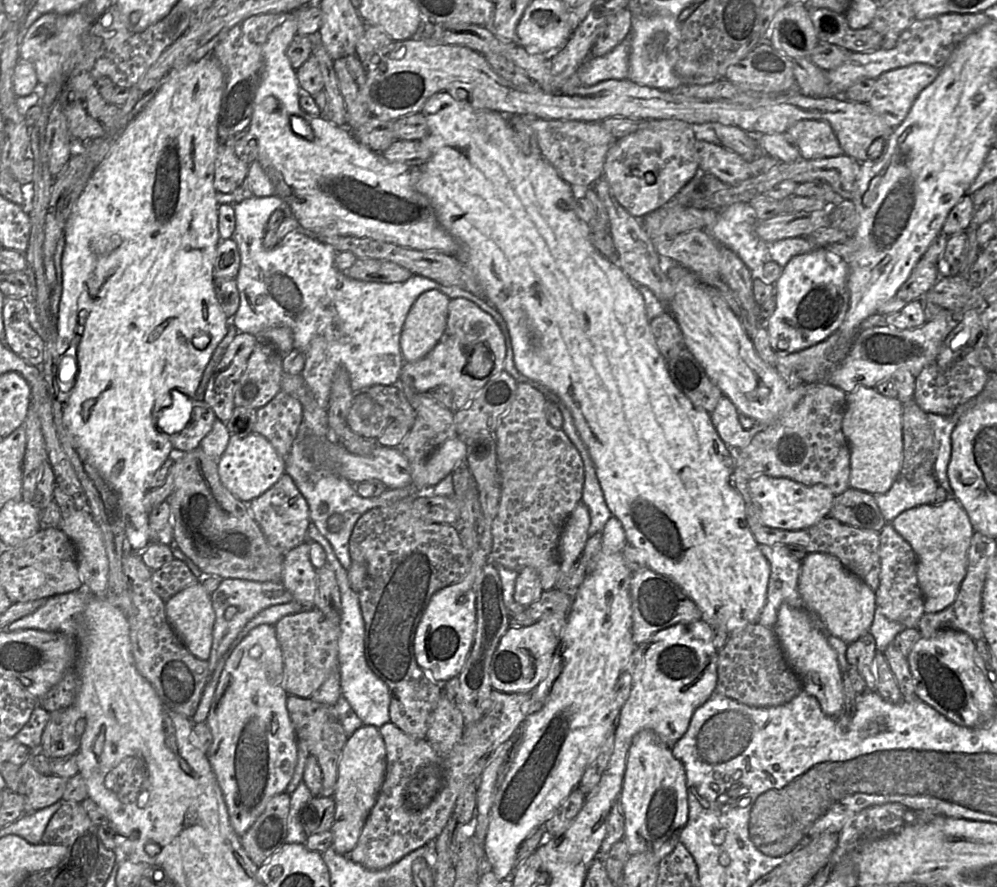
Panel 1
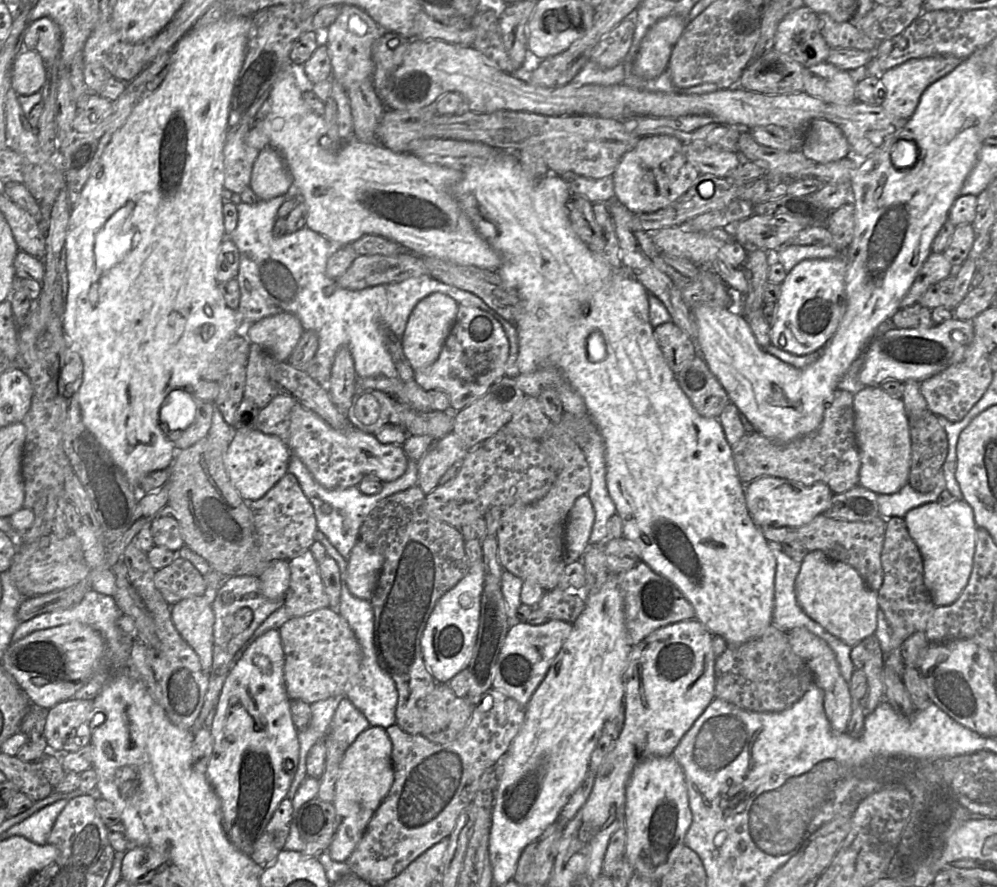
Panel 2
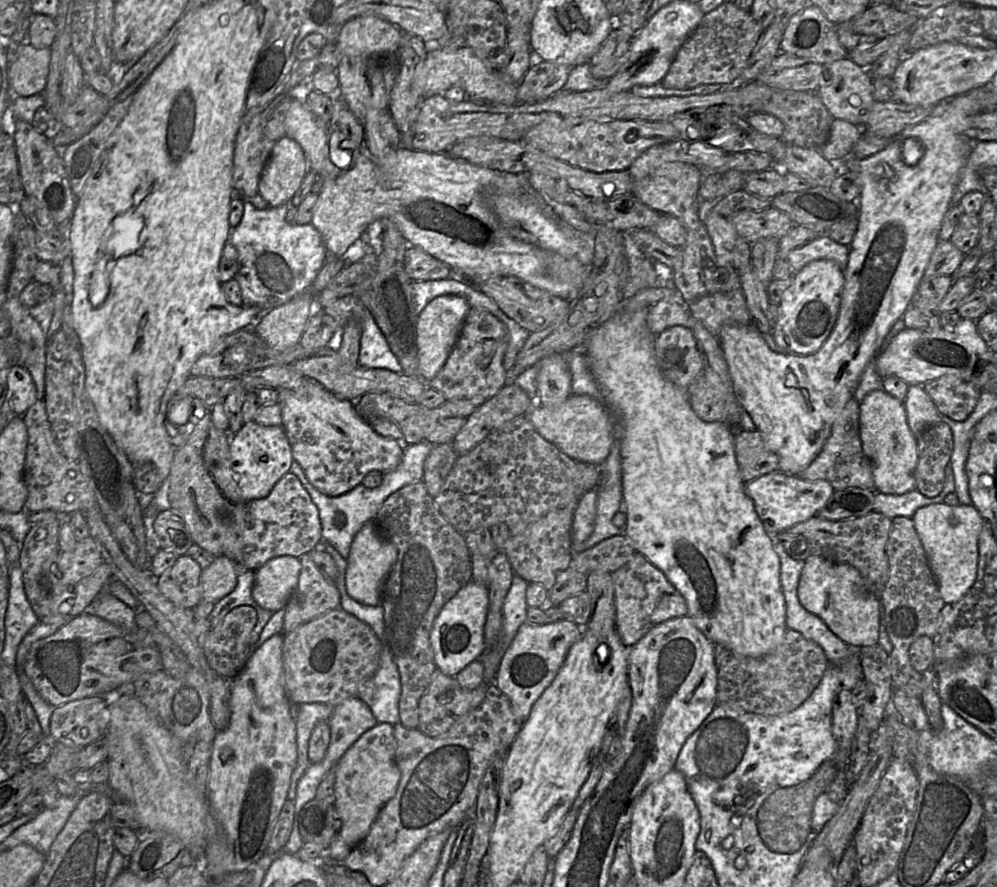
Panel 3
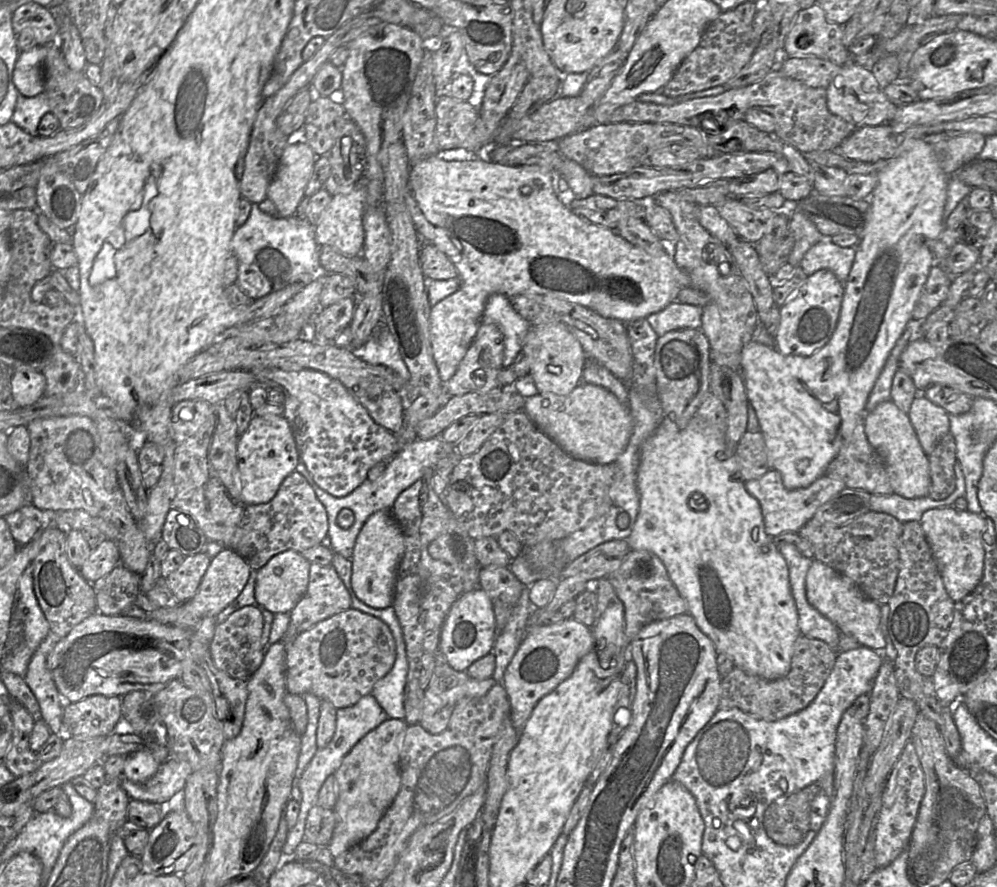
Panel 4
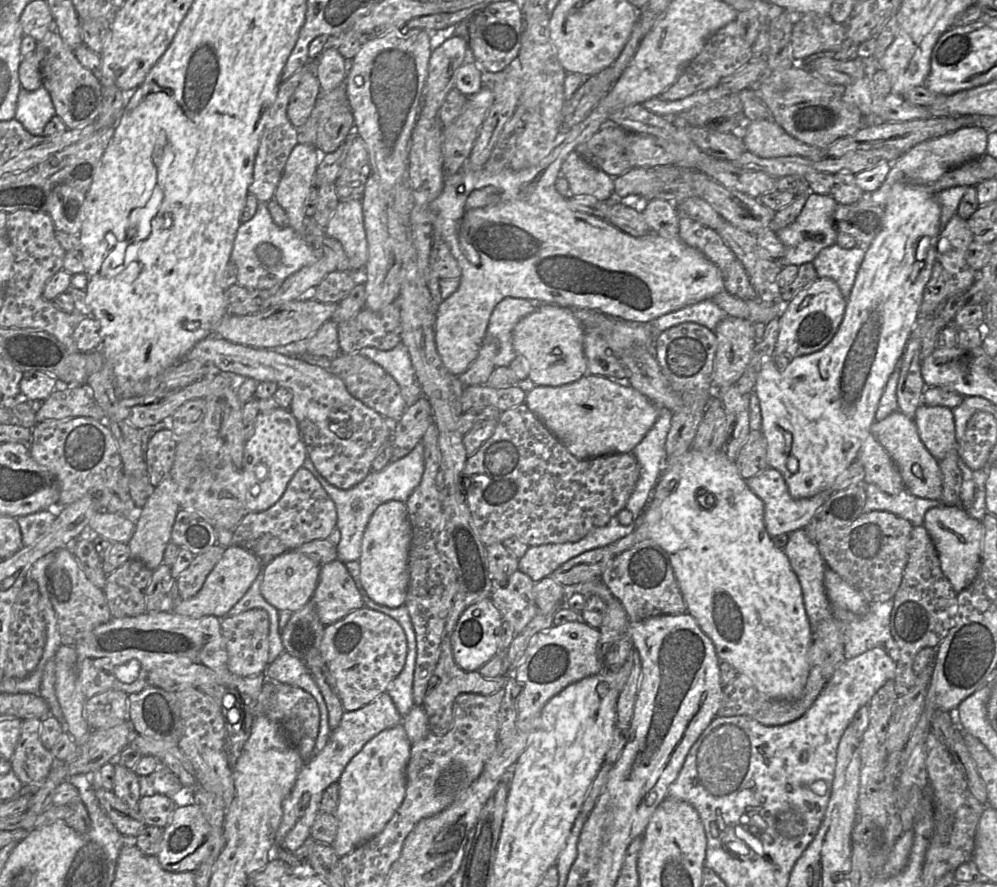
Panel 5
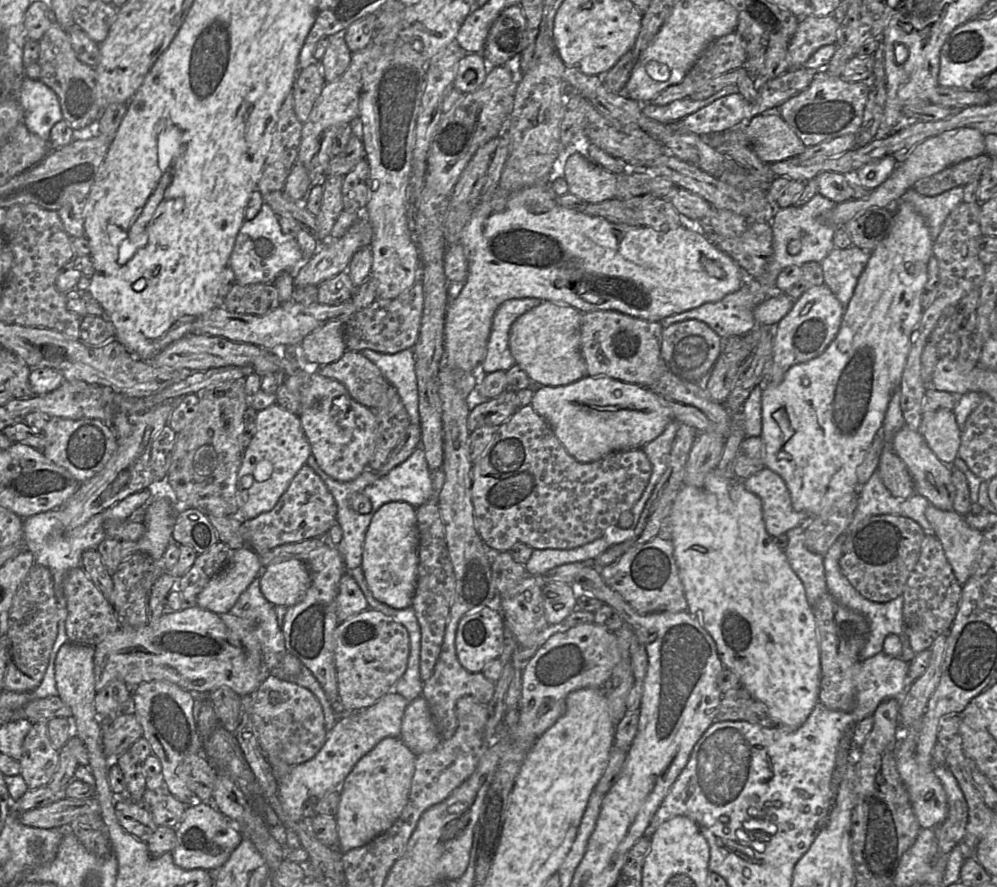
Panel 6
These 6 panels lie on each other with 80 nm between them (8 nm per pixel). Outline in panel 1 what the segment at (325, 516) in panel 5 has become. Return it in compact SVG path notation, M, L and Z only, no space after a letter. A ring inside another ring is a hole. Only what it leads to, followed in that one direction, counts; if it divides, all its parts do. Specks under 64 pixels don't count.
M284 473L272 487L253 499L248 506L267 542L281 555L304 542L309 542L308 527L311 523L309 506L289 474Z

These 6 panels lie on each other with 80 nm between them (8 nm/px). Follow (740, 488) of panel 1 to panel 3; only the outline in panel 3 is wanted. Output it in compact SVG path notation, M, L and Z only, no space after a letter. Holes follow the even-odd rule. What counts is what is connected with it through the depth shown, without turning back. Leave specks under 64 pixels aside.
M872 511L863 517L841 521L831 521L814 516L783 532L802 535L807 538L811 543L813 554L836 563L849 564L855 567L862 575L870 592L880 599L889 578L886 544L891 525L891 518Z

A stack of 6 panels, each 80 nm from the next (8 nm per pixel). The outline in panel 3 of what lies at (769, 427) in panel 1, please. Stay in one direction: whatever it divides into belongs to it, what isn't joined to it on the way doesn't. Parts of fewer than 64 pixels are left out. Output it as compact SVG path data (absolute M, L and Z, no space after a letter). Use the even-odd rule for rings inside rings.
M850 399L833 423L831 434L821 451L799 477L804 480L825 480L835 491L860 487L876 491L872 464L862 449L859 424L859 402ZM757 429L737 432L735 455L741 478L745 483L779 470L777 455L767 447L762 434Z

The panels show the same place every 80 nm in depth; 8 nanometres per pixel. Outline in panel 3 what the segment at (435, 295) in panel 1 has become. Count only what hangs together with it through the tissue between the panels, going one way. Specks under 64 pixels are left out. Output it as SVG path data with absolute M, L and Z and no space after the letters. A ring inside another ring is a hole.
M443 295L431 300L418 314L417 347L419 374L426 383L432 380L444 366L455 346L464 320L470 310L468 301L458 295Z

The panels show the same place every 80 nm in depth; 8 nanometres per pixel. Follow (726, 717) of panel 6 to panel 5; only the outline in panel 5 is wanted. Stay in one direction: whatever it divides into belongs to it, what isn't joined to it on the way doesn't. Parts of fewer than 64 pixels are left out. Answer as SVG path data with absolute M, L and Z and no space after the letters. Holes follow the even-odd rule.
M812 642L808 652L809 674L804 691L797 700L779 700L772 699L759 692L749 678L743 675L737 677L722 689L722 701L717 716L747 716L766 726L779 726L793 722L806 713L817 699L827 681L824 678L824 659L827 658L827 652L824 651L824 645Z

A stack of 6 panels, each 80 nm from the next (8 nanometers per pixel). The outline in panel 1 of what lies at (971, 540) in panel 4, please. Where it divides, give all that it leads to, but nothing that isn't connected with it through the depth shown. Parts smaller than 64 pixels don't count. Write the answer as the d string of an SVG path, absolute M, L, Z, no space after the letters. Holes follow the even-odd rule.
M955 498L944 503L920 505L900 513L891 524L911 545L917 556L917 577L924 597L925 614L940 612L952 605L967 572L968 550L975 531L959 501Z

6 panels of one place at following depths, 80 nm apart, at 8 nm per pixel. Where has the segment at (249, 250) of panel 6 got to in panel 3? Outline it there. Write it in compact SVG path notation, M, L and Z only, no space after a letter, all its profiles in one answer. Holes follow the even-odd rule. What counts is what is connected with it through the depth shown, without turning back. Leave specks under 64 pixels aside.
M244 201L238 226L231 229L230 243L239 257L235 279L239 283L242 306L257 306L262 311L285 304L310 288L329 257L323 239L312 224L299 225L287 221L290 202L258 210Z

